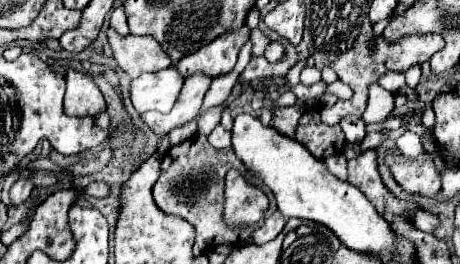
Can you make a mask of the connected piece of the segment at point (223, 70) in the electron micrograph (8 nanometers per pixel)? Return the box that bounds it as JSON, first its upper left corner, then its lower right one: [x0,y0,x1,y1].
[177,24,249,78]

